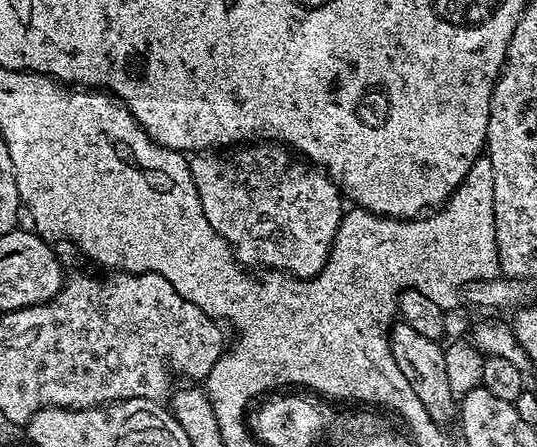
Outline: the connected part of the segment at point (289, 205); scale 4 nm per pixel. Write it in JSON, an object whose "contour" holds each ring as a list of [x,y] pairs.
{"contour":[[[277,143],[238,147],[229,153],[206,151],[189,160],[192,179],[208,223],[229,242],[234,256],[244,267],[260,267],[303,279],[316,276],[326,266],[334,236],[344,216],[344,198],[338,186],[321,169]]]}

